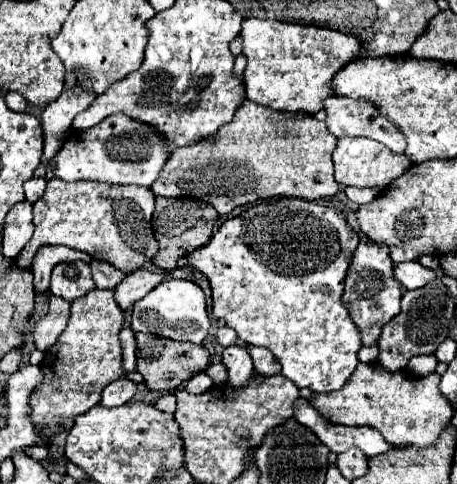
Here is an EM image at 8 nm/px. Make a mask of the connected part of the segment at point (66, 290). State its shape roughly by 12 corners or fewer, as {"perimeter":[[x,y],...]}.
{"perimeter":[[90,265],[52,269],[50,293],[76,301],[94,289]]}

